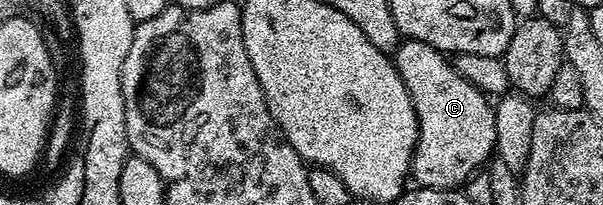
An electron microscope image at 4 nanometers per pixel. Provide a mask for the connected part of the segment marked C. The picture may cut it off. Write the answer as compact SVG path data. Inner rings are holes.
M405 40L398 43L395 63L397 73L403 78L417 111L417 148L413 152L412 179L417 179L416 183L423 188L456 189L465 179L466 183L478 169L488 165L494 155L497 147L494 105L486 93L454 70L446 53L435 50L435 46L427 42Z

